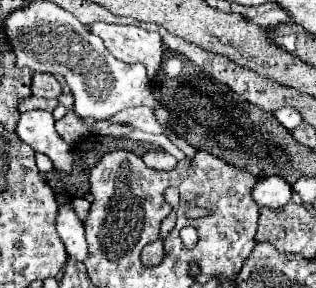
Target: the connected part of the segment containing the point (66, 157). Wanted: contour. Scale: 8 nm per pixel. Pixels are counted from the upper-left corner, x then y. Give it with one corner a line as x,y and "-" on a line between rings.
44,110
24,112
18,122
16,134
20,136
22,142
30,144
34,152
46,154
56,170
72,172
72,148
54,130
52,112

